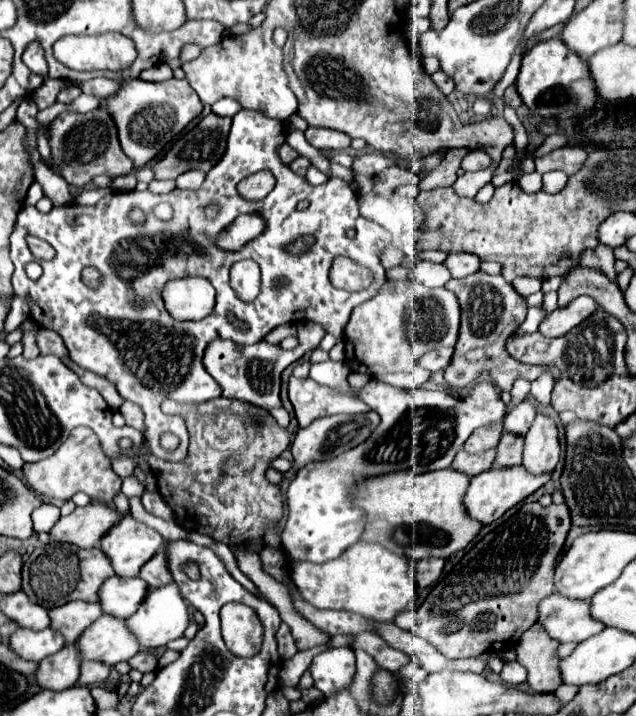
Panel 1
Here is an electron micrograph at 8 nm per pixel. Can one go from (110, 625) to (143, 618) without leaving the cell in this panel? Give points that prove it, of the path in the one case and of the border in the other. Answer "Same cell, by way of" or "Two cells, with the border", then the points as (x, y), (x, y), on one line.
Two cells, with the border (126, 619), (128, 629), (132, 631), (132, 635), (135, 635), (136, 639), (139, 640), (140, 647), (143, 650)

